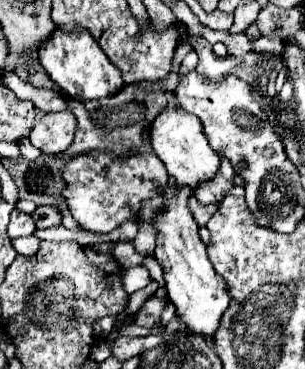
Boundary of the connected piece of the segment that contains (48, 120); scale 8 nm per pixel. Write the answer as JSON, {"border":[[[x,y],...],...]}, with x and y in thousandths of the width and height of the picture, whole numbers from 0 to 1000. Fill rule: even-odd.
{"border":[[[236,304],[144,309],[98,358],[98,385],[144,417],[210,412],[249,363],[249,314]]]}

